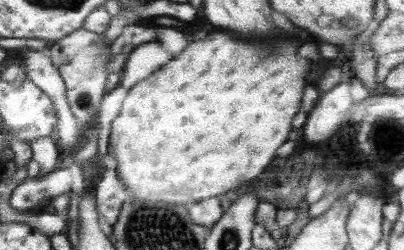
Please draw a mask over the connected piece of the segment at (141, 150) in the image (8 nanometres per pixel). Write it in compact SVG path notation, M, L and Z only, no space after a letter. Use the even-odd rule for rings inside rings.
M211 33L203 41L187 45L181 51L181 55L177 55L173 61L160 67L159 71L155 75L151 75L147 81L141 81L127 96L125 105L123 105L123 113L113 123L112 128L111 143L115 143L114 158L118 163L119 172L122 173L122 179L125 181L125 189L129 187L137 199L153 199L179 205L179 203L195 203L228 192L234 195L243 183L247 183L247 181L255 179L259 173L263 173L263 169L271 163L275 151L287 141L287 137L291 133L291 119L299 111L299 103L303 97L303 89L305 89L305 81L307 81L307 73L309 73L307 69L311 63L307 59L297 57L295 53L297 53L295 39L291 41L291 45L289 45L289 39L279 39L271 47L267 43L237 41L235 37L231 37L227 33Z

